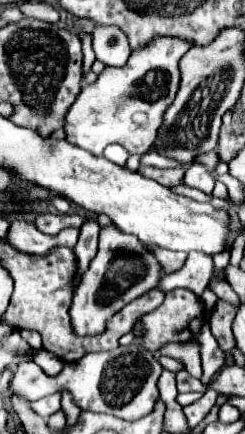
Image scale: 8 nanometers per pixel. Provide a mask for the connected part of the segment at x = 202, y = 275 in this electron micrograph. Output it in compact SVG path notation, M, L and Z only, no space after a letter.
M206 253L188 255L188 259L180 271L162 277L162 281L158 283L158 291L168 293L172 289L182 287L182 289L192 291L196 297L200 297L212 277L212 273L214 273L212 257L206 257Z

